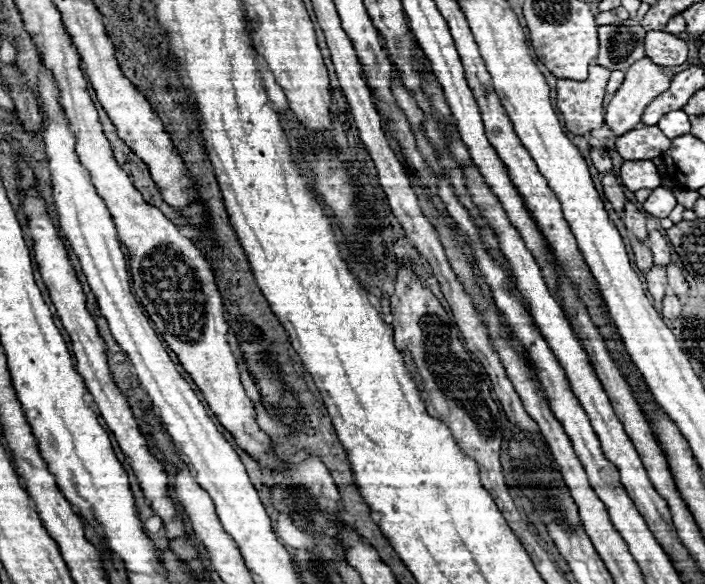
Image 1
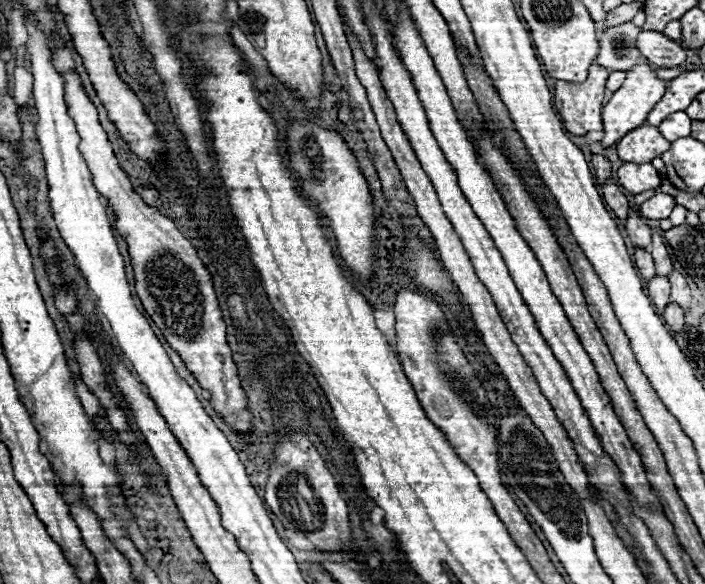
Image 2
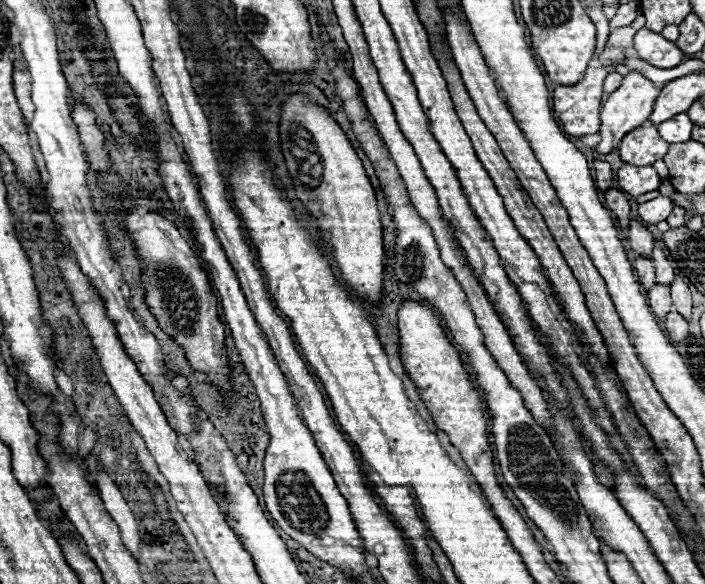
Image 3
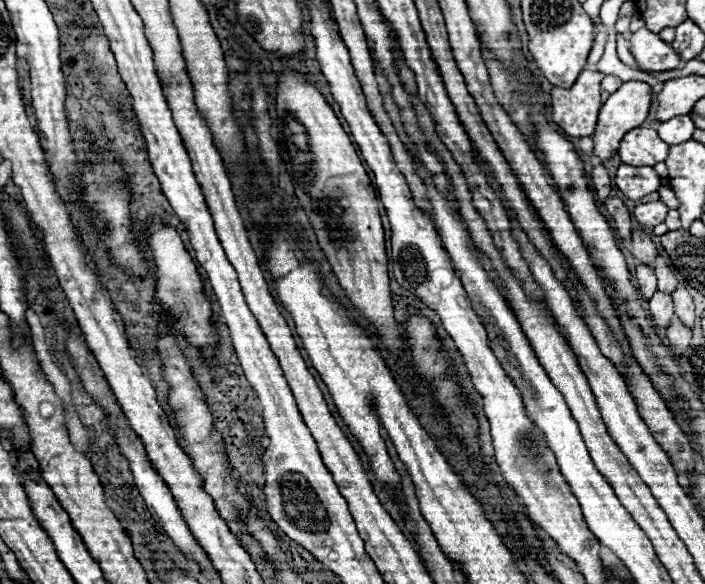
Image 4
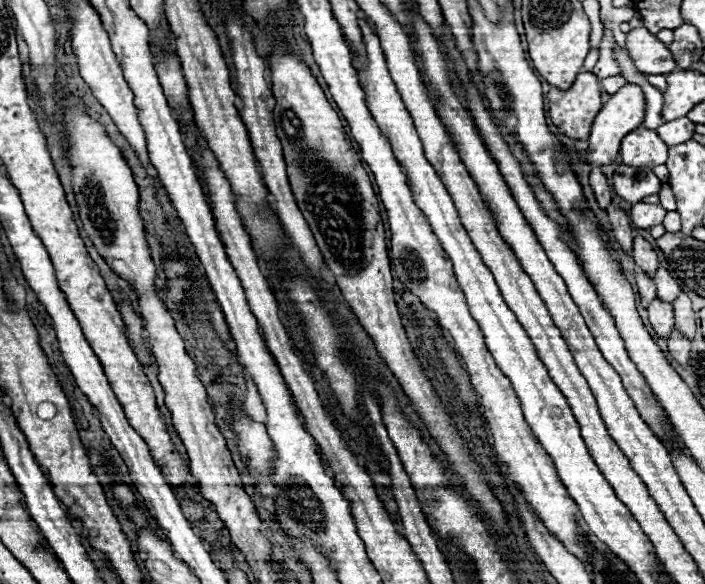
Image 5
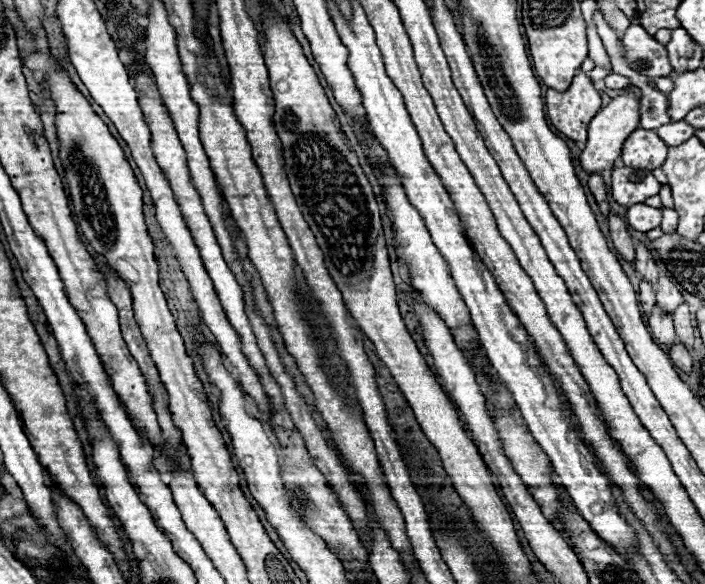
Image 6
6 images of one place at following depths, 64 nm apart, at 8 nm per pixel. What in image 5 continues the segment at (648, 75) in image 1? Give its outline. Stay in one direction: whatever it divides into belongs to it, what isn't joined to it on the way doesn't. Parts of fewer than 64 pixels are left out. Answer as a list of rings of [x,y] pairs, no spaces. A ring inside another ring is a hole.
[[[626,84],[622,86],[616,94],[610,96],[610,100],[602,106],[602,110],[596,114],[592,130],[590,130],[590,146],[586,150],[586,162],[594,164],[594,166],[608,166],[614,164],[614,156],[618,156],[620,150],[620,142],[622,138],[636,130],[640,124],[644,122],[644,94],[640,90],[640,86],[636,84]]]

